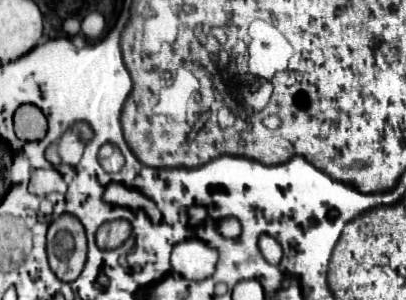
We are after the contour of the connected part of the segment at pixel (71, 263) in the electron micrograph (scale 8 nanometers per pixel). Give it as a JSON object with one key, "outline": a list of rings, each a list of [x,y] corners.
{"outline":[[[73,215],[55,219],[47,233],[49,267],[61,281],[75,281],[87,261],[87,239],[81,221]]]}

